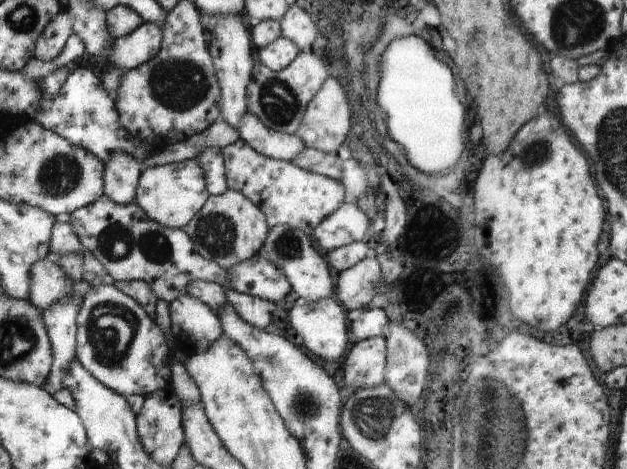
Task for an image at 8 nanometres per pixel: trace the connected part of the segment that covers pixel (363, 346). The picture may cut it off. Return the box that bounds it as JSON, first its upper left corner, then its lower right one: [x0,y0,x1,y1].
[345,338,385,388]

